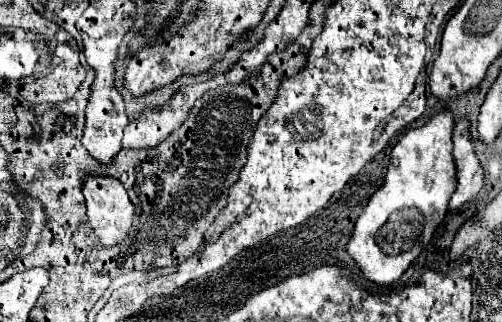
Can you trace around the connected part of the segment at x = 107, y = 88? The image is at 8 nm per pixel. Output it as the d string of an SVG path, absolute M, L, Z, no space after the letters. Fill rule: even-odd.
M96 74L96 80L92 84L92 94L86 106L86 126L84 126L84 148L88 154L100 162L100 164L114 164L116 154L120 152L120 142L124 136L124 128L128 124L128 118L124 114L124 102L120 92L112 84L110 74Z

